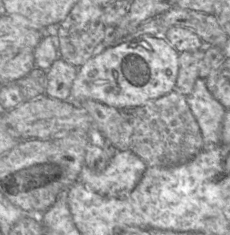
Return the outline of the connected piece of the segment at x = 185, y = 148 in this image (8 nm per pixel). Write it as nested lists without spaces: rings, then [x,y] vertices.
[[[176,91],[137,107],[136,116],[130,121],[130,124],[132,127],[130,150],[144,161],[147,167],[169,167],[184,164],[204,149],[200,127],[189,108],[186,96]]]

